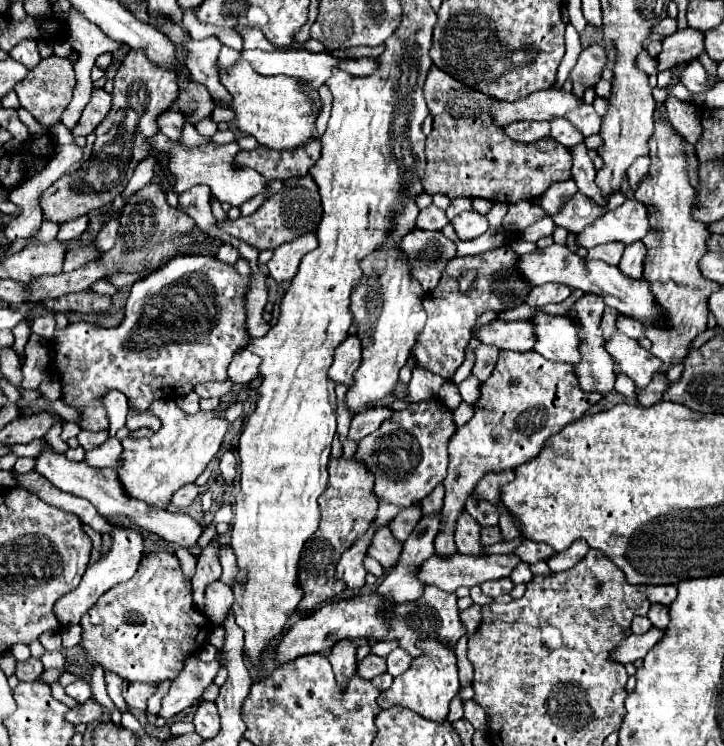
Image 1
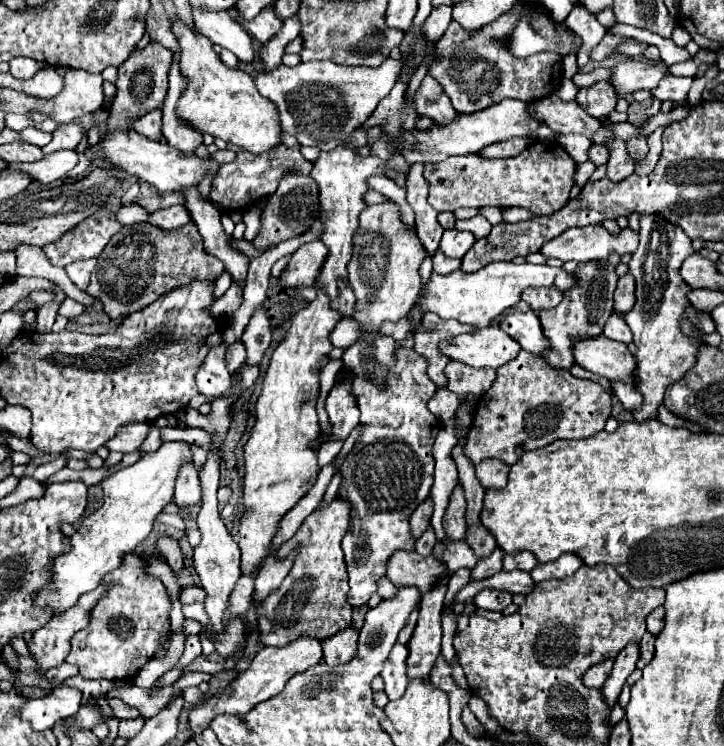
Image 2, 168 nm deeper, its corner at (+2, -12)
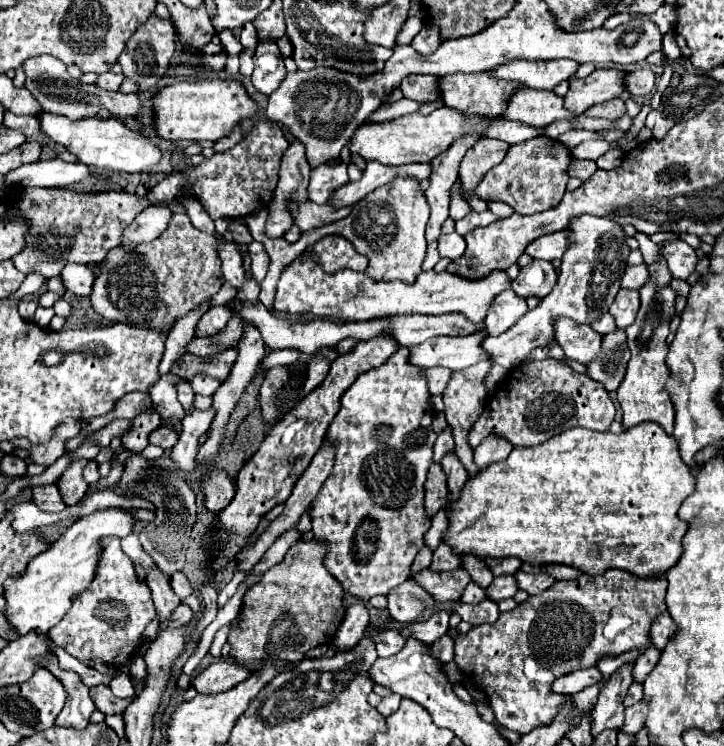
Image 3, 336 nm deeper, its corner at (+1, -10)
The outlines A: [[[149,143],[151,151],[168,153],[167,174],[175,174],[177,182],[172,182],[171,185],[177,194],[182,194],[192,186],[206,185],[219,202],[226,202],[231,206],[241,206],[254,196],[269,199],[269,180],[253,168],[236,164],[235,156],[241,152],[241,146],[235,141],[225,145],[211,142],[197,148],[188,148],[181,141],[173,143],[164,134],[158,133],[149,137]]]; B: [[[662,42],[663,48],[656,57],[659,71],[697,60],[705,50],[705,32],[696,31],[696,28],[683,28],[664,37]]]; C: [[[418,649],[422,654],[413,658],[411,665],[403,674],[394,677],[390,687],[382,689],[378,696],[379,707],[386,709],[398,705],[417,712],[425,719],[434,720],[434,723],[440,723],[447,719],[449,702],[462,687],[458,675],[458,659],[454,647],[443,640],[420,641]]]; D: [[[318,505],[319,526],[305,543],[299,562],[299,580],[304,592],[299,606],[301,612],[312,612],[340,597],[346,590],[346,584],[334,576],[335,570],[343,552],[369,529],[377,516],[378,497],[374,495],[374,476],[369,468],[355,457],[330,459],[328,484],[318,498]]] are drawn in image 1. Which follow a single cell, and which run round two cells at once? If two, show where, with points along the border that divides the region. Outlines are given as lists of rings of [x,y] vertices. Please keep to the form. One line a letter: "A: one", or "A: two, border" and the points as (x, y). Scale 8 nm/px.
A: one
B: one
C: one
D: one

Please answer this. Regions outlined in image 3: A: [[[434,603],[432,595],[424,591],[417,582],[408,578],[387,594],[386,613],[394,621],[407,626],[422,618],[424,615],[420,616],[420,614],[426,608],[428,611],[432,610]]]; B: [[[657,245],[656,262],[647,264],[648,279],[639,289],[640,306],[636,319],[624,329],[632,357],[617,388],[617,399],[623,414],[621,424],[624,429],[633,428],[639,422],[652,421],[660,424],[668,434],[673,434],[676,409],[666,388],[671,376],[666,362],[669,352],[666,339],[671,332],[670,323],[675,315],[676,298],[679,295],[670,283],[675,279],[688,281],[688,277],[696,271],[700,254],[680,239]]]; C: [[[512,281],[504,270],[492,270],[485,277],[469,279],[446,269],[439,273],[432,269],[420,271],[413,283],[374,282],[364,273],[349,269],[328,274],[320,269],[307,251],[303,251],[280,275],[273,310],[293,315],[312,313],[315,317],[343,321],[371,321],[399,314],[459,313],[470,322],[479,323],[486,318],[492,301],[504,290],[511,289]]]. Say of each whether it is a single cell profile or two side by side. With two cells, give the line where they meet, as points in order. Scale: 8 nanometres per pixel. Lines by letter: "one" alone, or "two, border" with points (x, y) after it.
A: one
B: two, border (667, 242), (664, 247), (664, 260), (674, 279)
C: one

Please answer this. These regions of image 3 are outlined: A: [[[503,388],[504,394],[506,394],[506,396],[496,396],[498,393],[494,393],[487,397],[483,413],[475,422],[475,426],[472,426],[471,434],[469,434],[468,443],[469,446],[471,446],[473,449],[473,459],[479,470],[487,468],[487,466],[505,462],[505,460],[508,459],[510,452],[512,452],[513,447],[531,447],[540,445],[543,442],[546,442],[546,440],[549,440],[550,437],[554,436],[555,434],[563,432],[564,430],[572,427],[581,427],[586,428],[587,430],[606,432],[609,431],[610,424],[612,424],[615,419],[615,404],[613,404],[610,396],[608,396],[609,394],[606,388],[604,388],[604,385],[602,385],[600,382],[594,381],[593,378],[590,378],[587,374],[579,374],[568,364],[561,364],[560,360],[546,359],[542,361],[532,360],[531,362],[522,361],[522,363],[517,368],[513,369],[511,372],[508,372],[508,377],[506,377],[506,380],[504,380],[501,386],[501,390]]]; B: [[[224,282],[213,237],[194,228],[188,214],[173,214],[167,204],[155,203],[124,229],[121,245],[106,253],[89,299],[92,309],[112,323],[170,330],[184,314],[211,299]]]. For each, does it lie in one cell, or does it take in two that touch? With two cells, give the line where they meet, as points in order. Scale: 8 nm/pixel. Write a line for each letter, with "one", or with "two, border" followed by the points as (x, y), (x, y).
A: two, border (512, 447), (507, 440), (500, 436), (489, 436), (473, 449)
B: two, border (173, 214), (169, 224), (155, 238), (140, 243), (125, 243), (121, 245)

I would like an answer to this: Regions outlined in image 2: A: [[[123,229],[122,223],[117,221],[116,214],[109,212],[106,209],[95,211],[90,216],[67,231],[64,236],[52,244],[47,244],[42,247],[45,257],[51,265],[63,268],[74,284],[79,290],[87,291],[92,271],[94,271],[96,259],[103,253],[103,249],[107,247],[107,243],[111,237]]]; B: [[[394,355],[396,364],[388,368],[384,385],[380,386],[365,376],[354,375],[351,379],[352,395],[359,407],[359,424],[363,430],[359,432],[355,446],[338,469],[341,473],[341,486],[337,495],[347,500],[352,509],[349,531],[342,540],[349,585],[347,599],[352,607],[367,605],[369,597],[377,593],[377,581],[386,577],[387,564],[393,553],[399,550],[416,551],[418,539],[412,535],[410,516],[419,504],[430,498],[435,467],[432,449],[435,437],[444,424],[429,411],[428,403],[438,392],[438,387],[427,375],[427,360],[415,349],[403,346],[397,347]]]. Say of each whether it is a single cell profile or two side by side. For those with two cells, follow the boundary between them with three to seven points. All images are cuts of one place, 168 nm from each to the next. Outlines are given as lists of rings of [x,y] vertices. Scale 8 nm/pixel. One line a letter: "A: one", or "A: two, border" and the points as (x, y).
A: two, border (95, 259), (75, 260), (63, 268)
B: one

